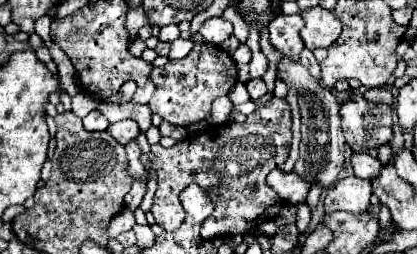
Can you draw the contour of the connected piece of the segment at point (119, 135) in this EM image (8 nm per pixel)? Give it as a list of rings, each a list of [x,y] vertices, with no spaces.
[[[126,118],[126,120],[120,120],[120,122],[116,122],[116,124],[110,124],[110,126],[108,126],[108,132],[110,132],[110,136],[112,136],[114,140],[118,140],[120,144],[128,144],[128,142],[132,142],[132,140],[138,138],[140,128],[138,128],[136,120]]]

